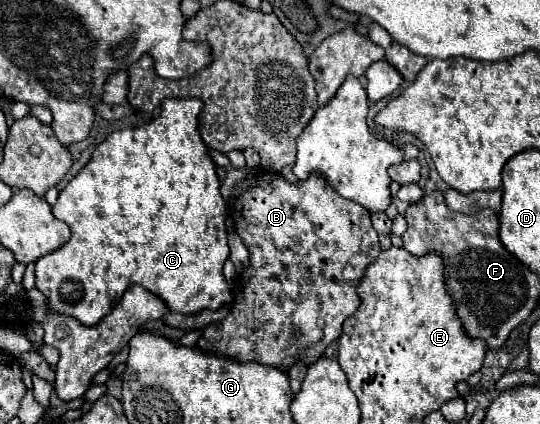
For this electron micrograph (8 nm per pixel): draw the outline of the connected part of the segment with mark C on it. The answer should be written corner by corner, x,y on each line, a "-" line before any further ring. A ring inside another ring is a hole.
168,98
168,100
164,100
160,118
156,118
154,122
150,122
146,126
140,126
140,128
118,130
118,132
110,134
94,150
94,154
92,154
90,162
84,166
84,170
80,170
68,182
68,186
60,192
56,204
52,206
52,212
58,220
62,220
70,226
72,236
70,236
68,244
64,244
60,250
56,250
56,252
52,252
52,254
48,254
48,256
44,256
36,262
36,288
48,296
52,310
56,310
60,314
74,316
76,320
80,320
86,326
94,326
102,316
106,316
112,310
112,306
116,306
122,292
130,284
144,286
152,294
160,296
172,312
180,312
180,314
196,314
200,310
218,310
220,306
232,302
232,288
230,288
230,284
226,282
226,278
222,274
222,266
224,266
224,262
230,254
225,222
226,201
220,194
220,180
218,180
218,174
216,174
216,164
210,158
208,146
200,136
200,114
202,114
202,110
204,110
204,104
198,98
188,98
188,100

